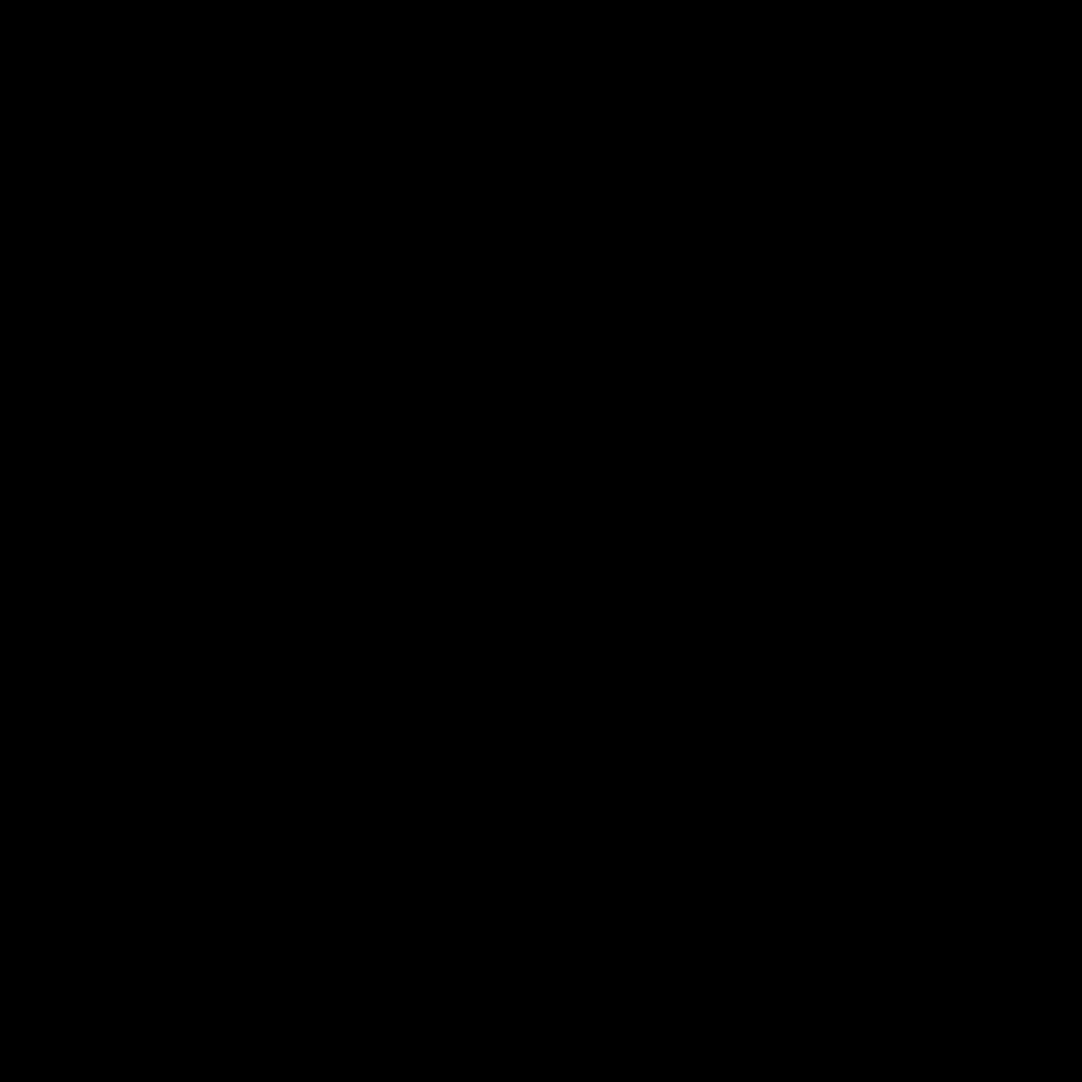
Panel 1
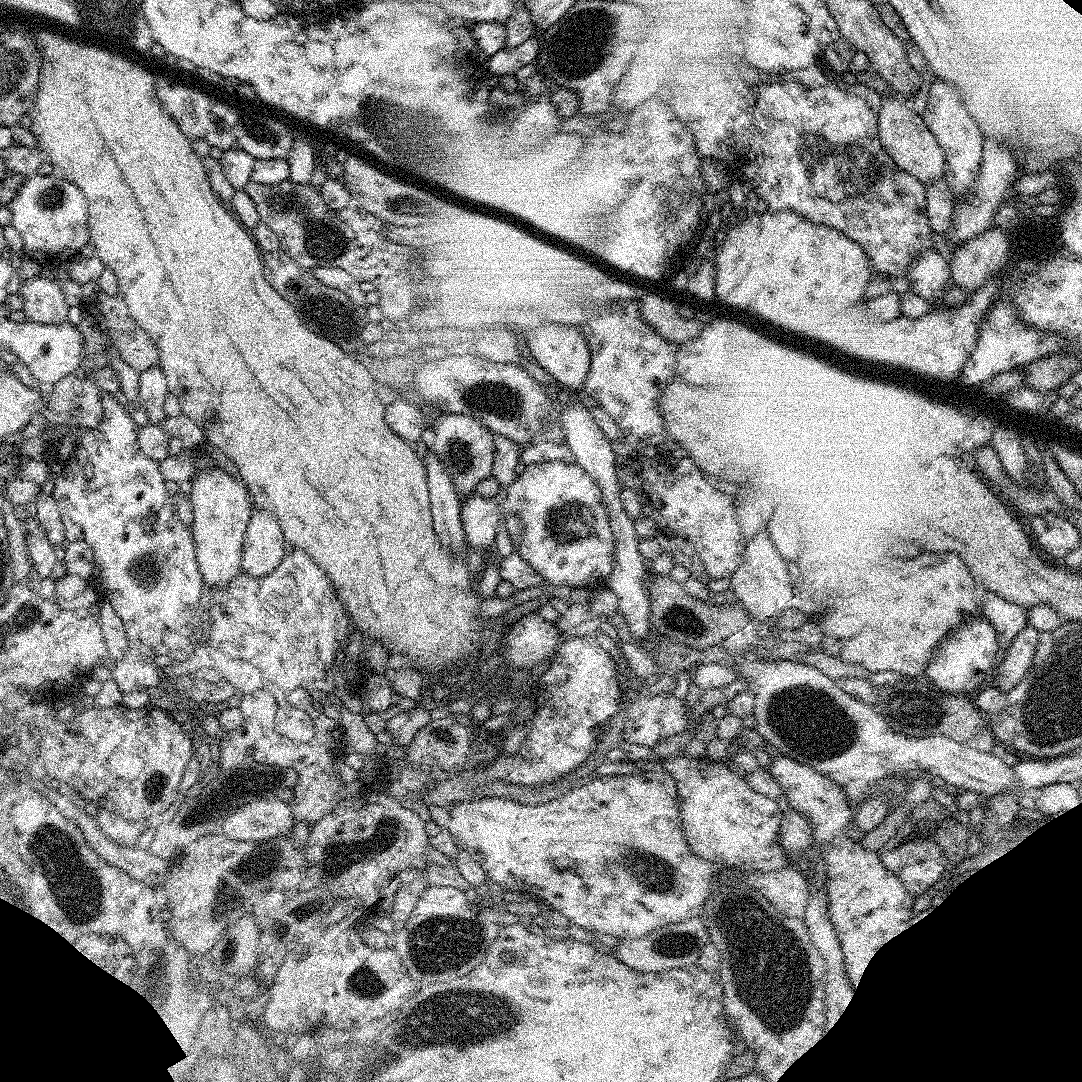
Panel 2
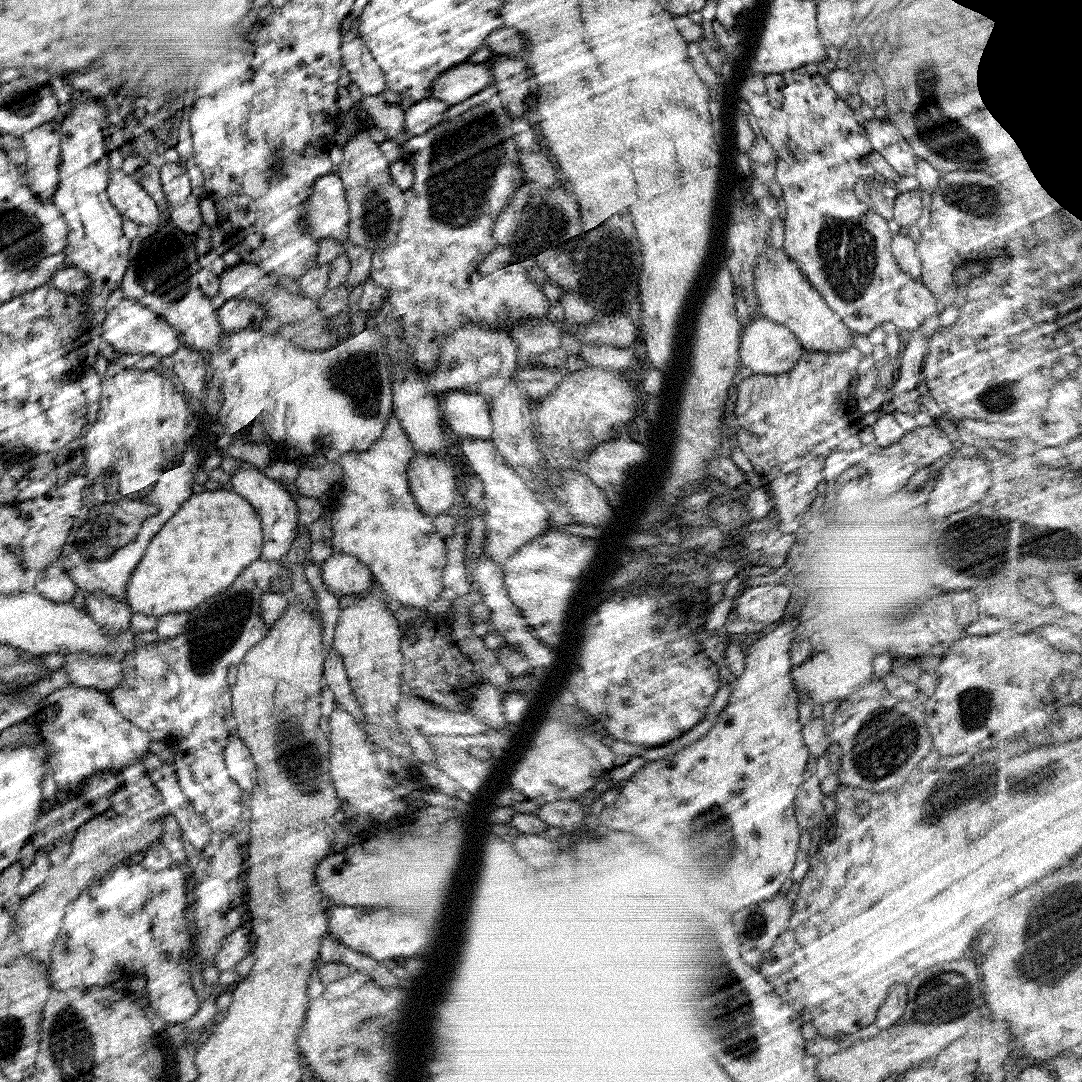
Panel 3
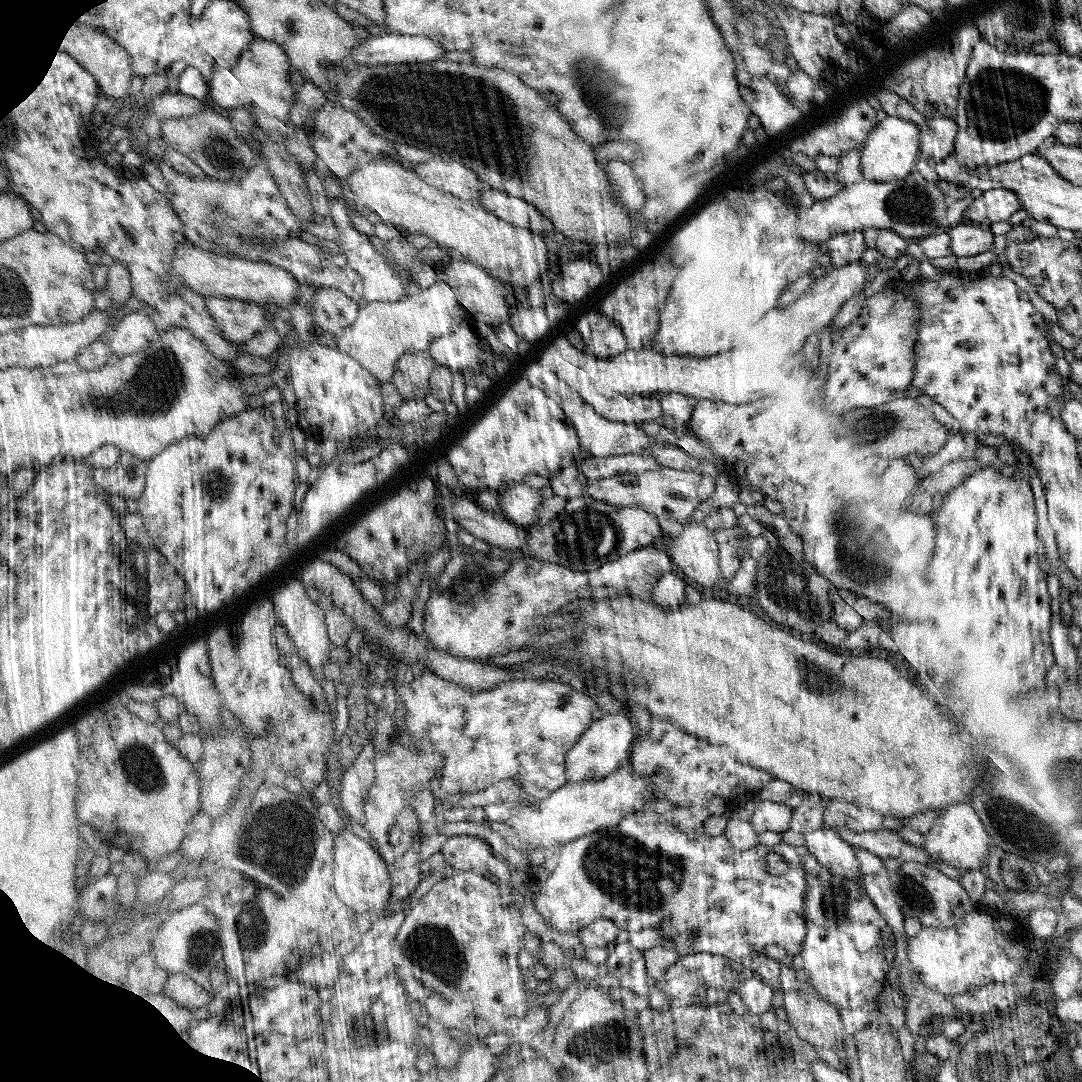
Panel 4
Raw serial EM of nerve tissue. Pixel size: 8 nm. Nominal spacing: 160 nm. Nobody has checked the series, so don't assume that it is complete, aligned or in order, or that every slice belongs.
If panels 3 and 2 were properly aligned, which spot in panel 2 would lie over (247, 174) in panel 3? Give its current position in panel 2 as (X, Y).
(425, 109)

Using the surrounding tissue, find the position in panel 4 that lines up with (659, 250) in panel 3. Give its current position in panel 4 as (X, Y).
(772, 639)

